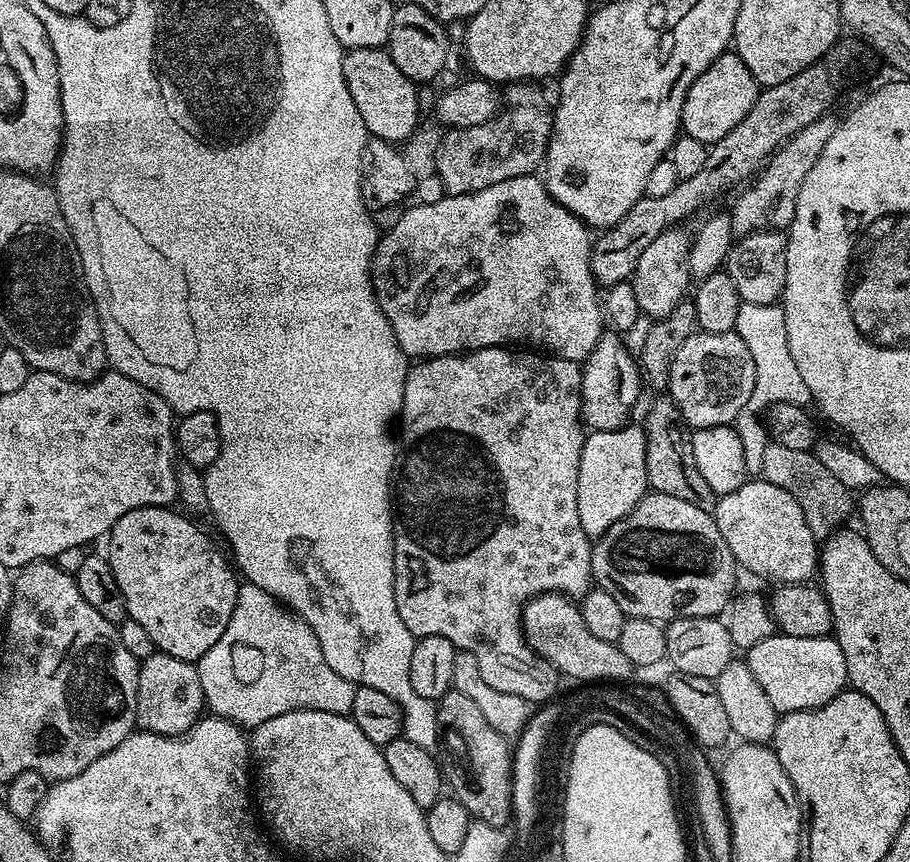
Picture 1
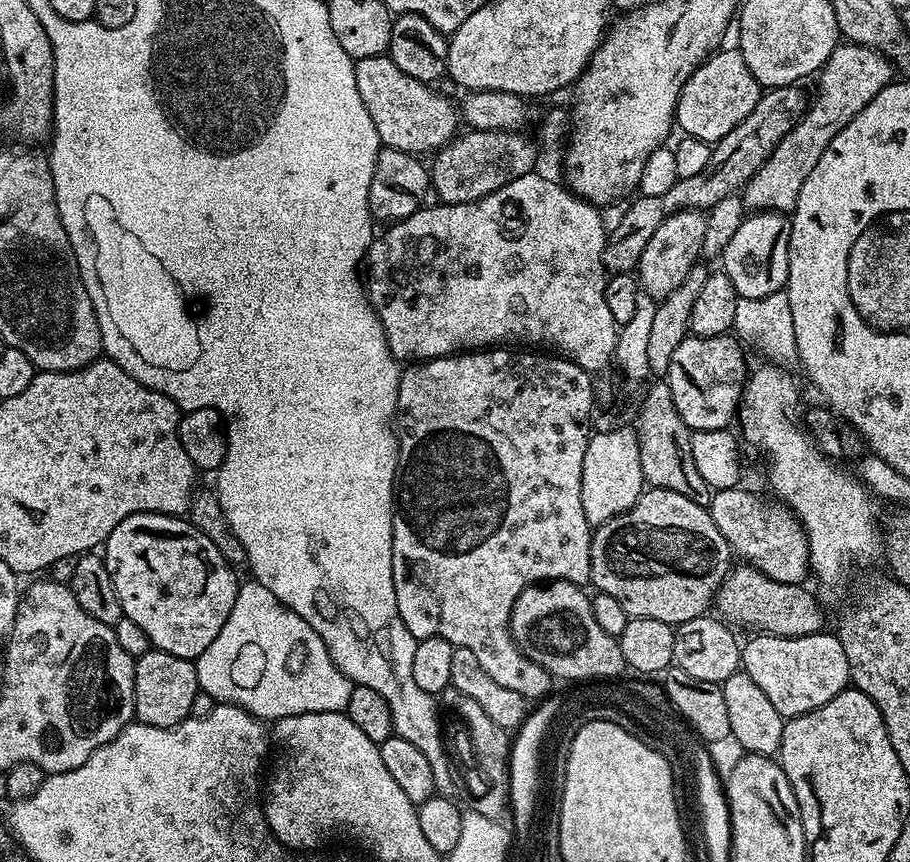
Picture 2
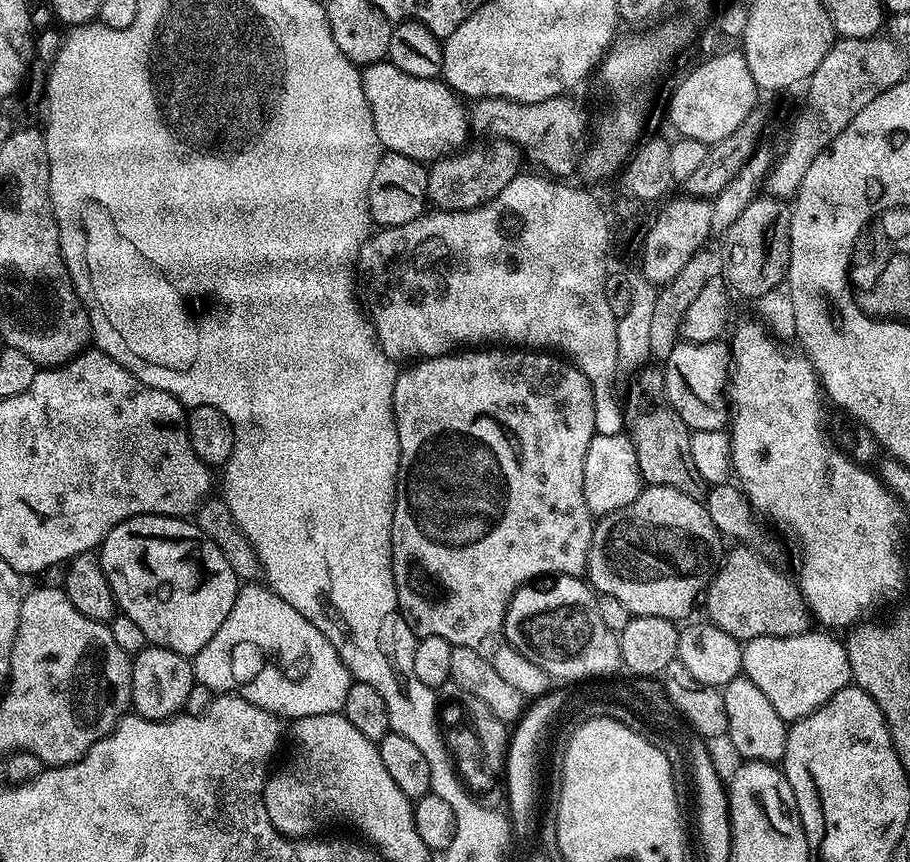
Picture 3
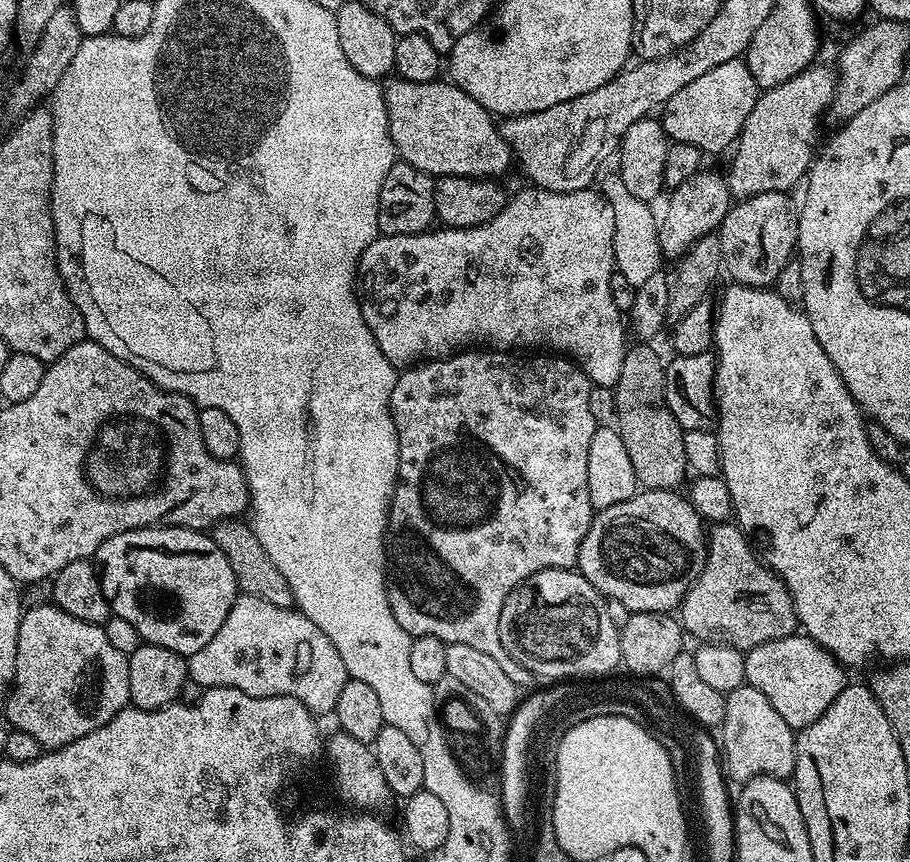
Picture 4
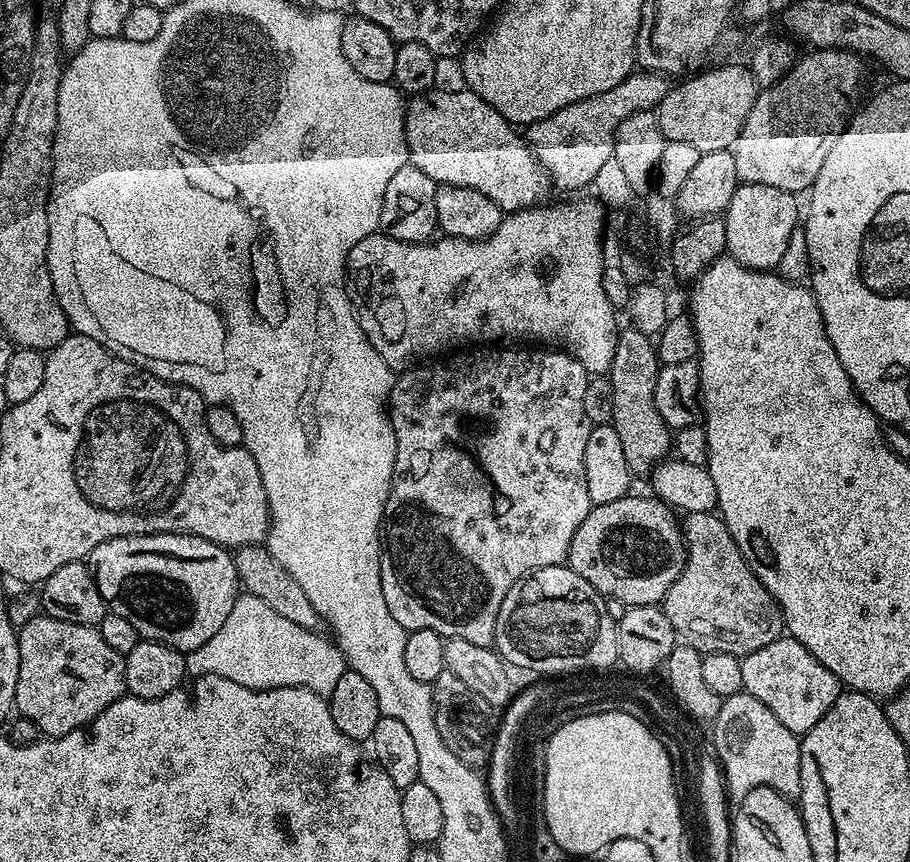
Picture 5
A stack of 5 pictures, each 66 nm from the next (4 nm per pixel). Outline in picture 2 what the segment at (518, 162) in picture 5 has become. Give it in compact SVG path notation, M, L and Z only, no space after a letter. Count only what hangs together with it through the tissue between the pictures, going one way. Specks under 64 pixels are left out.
M391 56L362 58L355 61L355 65L358 94L362 94L362 102L366 110L370 110L370 118L374 118L374 130L378 130L383 147L399 152L432 154L457 135L457 105L452 105L442 93L431 92L425 81L410 78L410 74L398 70Z

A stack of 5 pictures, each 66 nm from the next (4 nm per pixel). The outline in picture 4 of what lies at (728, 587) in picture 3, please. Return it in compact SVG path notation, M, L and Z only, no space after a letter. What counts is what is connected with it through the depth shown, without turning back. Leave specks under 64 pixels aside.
M713 523L707 529L706 543L708 557L704 568L678 607L678 619L685 633L697 636L700 642L719 641L741 650L793 635L798 621L792 595L750 547L749 537L735 523Z

